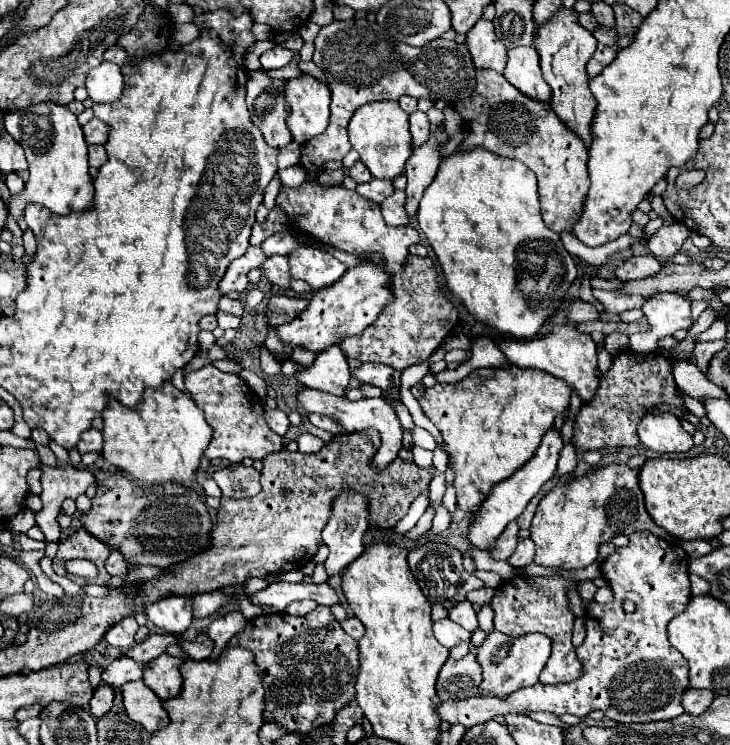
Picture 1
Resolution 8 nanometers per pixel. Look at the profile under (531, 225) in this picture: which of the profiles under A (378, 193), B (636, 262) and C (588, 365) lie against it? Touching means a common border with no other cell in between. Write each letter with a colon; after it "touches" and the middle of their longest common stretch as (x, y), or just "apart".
A: apart
B: apart
C: touches (522, 338)

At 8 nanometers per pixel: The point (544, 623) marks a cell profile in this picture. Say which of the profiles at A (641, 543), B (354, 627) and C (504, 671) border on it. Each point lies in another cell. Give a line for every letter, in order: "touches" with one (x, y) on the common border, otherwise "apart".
A: touches (567, 681)
B: apart
C: touches (532, 632)

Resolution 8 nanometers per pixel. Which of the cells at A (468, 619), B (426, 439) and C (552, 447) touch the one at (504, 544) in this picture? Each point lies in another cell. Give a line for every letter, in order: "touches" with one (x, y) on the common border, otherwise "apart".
A: apart
B: apart
C: touches (500, 534)

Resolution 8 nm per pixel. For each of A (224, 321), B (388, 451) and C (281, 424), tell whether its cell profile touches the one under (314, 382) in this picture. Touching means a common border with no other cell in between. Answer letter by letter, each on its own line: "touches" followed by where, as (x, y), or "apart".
A: apart
B: touches (323, 392)
C: apart

